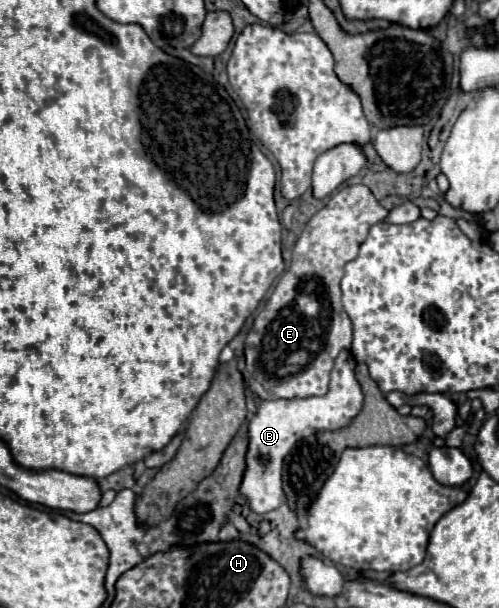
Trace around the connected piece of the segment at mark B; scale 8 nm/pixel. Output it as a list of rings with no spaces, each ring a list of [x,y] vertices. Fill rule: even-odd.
[[[341,351],[331,371],[329,393],[323,397],[261,401],[255,417],[251,419],[247,427],[249,443],[247,443],[247,453],[245,453],[245,471],[243,471],[241,487],[239,487],[241,495],[249,501],[249,507],[253,513],[257,515],[269,513],[285,501],[285,495],[281,489],[281,465],[283,465],[285,455],[293,449],[297,441],[309,435],[315,435],[317,431],[343,429],[361,413],[363,393],[355,377],[355,365],[357,361],[351,355],[351,351]]]

